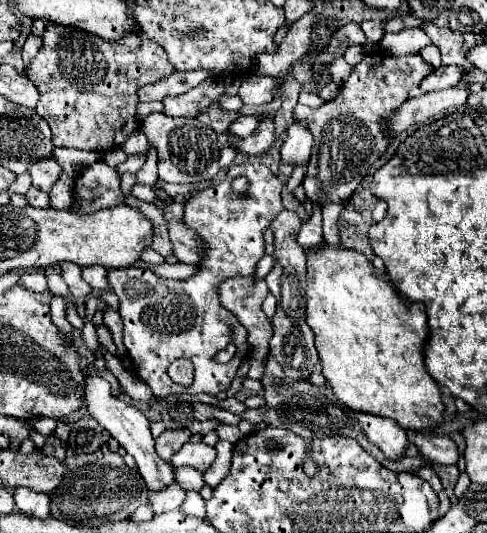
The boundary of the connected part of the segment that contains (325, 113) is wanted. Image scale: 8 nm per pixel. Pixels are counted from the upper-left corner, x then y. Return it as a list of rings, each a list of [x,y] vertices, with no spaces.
[[[369,54],[351,70],[347,82],[343,82],[339,96],[325,102],[321,108],[309,108],[297,104],[293,118],[299,124],[307,124],[315,136],[311,160],[305,172],[303,188],[311,202],[325,206],[327,202],[345,202],[363,180],[369,166],[383,156],[389,140],[383,140],[379,132],[379,116],[393,112],[407,100],[409,88],[419,84],[433,72],[419,54],[391,56],[391,54]]]

